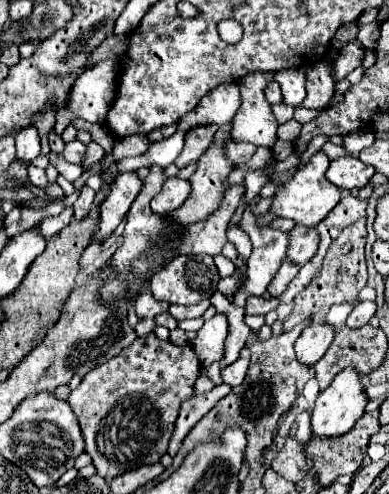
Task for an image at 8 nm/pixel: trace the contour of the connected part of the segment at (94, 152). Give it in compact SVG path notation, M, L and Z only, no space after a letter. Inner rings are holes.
M92 141L92 143L88 145L88 155L86 155L86 169L88 169L92 163L100 161L102 157L104 157L104 149Z

